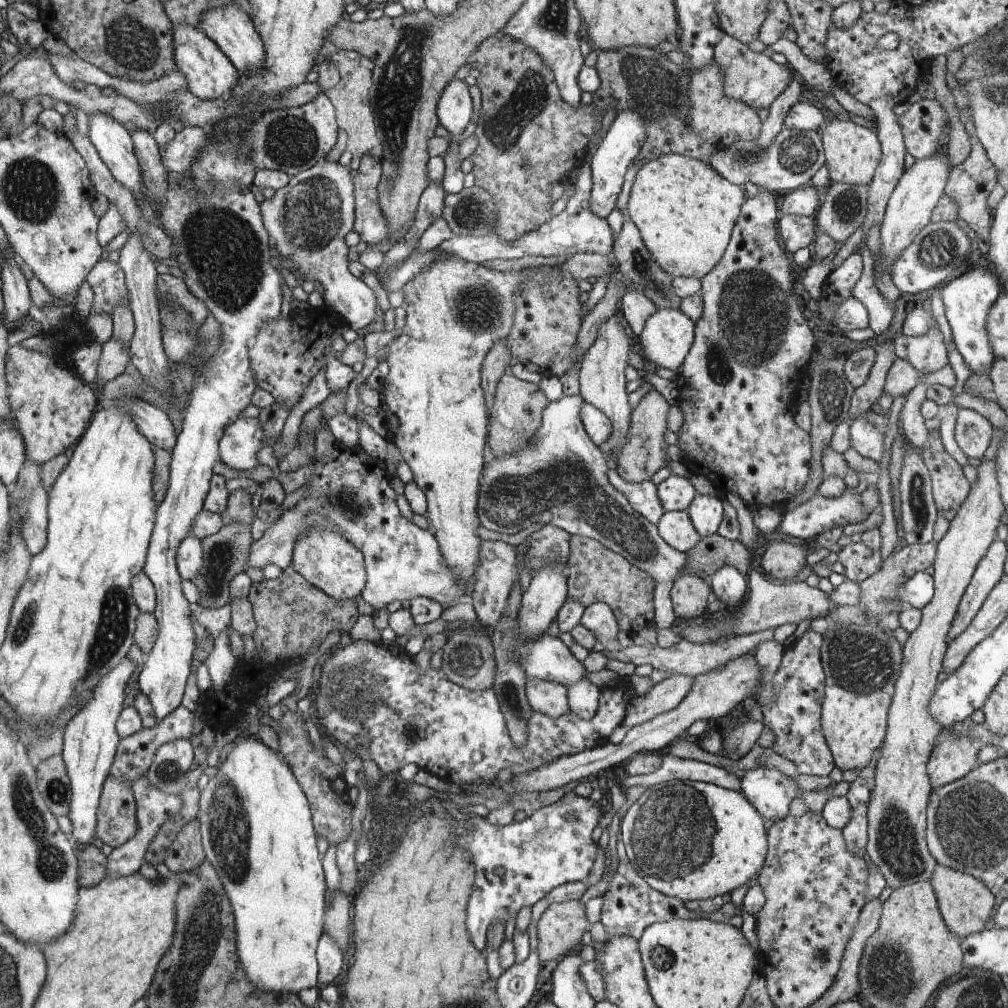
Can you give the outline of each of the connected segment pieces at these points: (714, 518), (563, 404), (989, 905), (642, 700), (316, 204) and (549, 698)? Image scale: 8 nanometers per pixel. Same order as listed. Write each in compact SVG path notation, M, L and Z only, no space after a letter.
M697 495L694 498L686 511L702 537L717 532L724 516L723 506L720 496Z
M564 395L558 401L550 401L542 417L542 426L538 429L538 438L529 443L516 456L510 458L493 458L486 464L485 477L478 496L478 519L488 530L501 533L516 533L534 526L534 522L561 527L573 535L588 537L601 542L611 551L621 554L630 562L646 570L657 580L656 588L656 618L657 628L675 628L677 615L673 611L672 588L673 582L681 575L688 564L688 555L676 550L662 538L657 525L650 522L645 515L634 510L626 495L622 494L609 481L608 470L610 464L604 458L601 447L590 438L585 429L581 410L585 406L585 399Z
M937 863L930 881L937 896L940 914L952 934L963 940L971 934L984 930L996 906L995 896L985 884L972 875L946 868L940 863Z
M673 675L656 683L646 694L635 695L633 704L629 705L623 727L631 729L656 718L659 714L670 712L684 700L692 684L694 684L693 676Z
M328 162L312 166L290 180L284 188L276 190L271 199L262 202L262 218L270 238L274 238L275 253L279 253L283 268L298 271L303 281L318 281L324 290L326 306L345 319L349 328L360 330L376 319L376 295L360 278L356 278L348 268L348 248L344 236L352 230L354 222L354 186L352 176L339 162Z
M527 677L526 698L533 712L545 714L554 720L570 712L569 690L556 681Z

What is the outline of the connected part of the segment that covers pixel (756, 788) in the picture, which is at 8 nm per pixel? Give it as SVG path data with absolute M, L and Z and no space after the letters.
M765 766L746 770L741 786L741 792L761 812L762 818L772 822L788 817L790 802L803 792L793 778Z

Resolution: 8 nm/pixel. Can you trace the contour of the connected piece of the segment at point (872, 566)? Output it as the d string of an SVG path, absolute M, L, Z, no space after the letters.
M862 541L851 543L837 550L838 558L844 565L846 578L862 582L876 574L882 564L879 550L871 550Z

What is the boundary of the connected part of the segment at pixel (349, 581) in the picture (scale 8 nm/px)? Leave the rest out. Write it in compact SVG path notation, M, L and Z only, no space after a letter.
M312 526L297 539L292 565L315 587L337 600L360 596L368 580L365 556L344 534L332 528Z

